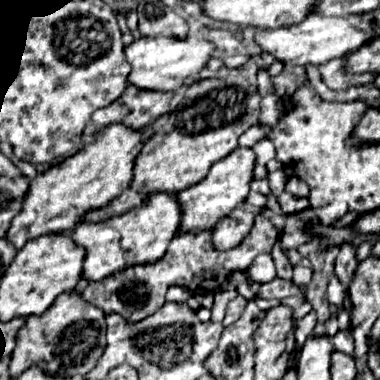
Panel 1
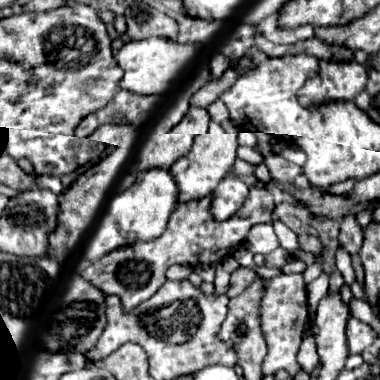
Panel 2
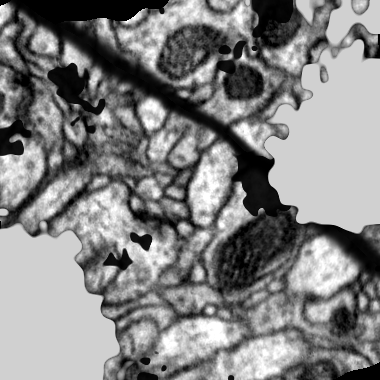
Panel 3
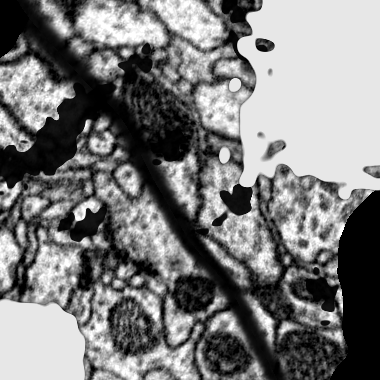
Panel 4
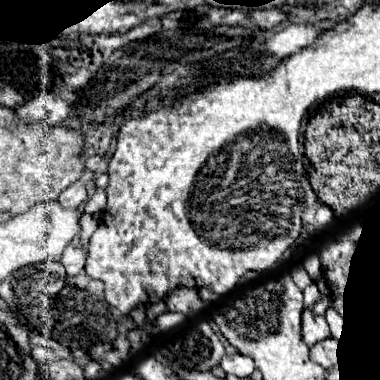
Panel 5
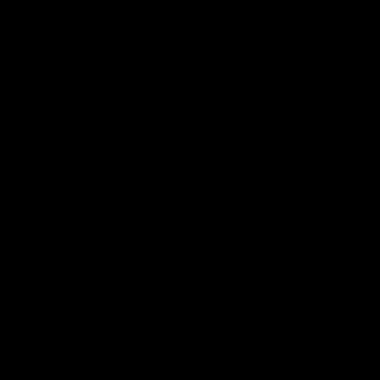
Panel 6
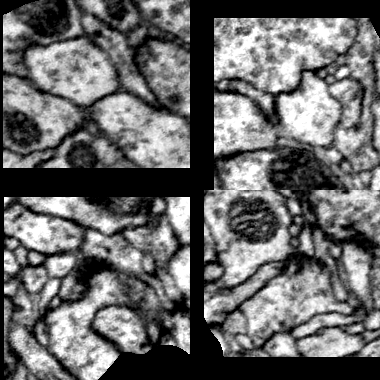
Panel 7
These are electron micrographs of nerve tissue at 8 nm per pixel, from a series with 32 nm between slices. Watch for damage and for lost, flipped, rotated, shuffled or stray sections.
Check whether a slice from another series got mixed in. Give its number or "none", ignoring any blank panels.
5

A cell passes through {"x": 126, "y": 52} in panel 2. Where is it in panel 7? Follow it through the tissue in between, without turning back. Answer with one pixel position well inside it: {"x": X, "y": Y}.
{"x": 309, "y": 114}

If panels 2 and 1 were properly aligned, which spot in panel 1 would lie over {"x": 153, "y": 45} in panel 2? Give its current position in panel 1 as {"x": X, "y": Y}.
{"x": 160, "y": 43}

